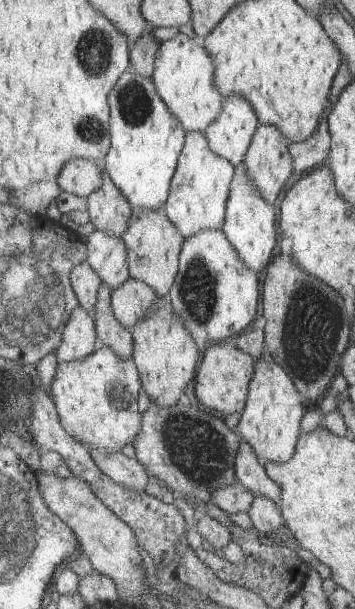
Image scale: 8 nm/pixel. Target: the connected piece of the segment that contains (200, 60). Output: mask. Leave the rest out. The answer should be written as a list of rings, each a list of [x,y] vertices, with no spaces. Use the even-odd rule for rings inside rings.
[[[184,32],[178,33],[172,40],[160,43],[155,57],[154,82],[158,96],[170,108],[170,112],[180,120],[185,134],[207,132],[214,118],[223,112],[224,98],[214,84],[214,60],[204,48],[204,42],[190,38]]]

